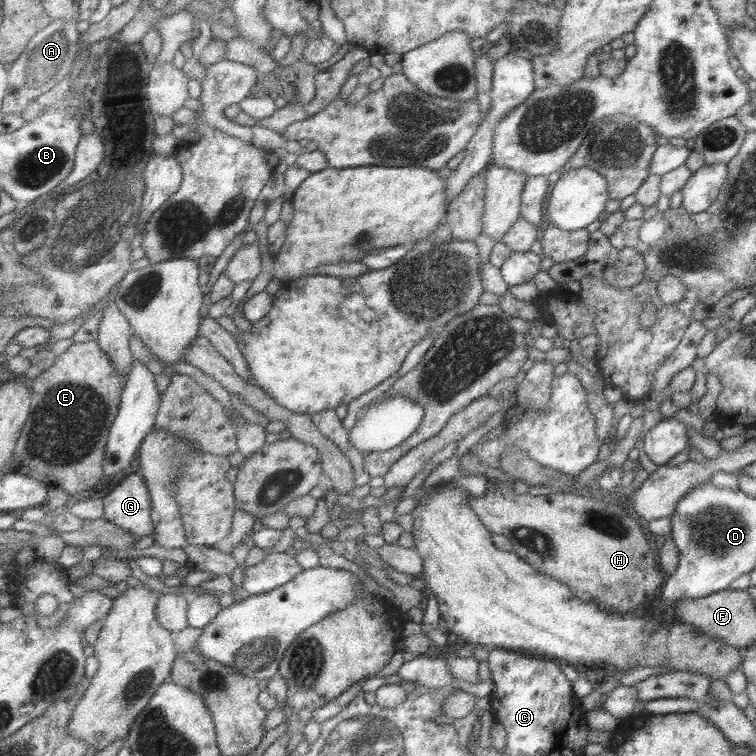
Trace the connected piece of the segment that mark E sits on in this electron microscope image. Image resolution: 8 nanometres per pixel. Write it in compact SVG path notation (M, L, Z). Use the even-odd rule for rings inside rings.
M98 339L69 345L64 353L55 358L53 365L31 382L32 410L19 438L10 470L42 480L49 487L61 488L69 496L79 492L90 495L95 484L105 478L103 464L107 444L129 378L129 375L120 374Z

